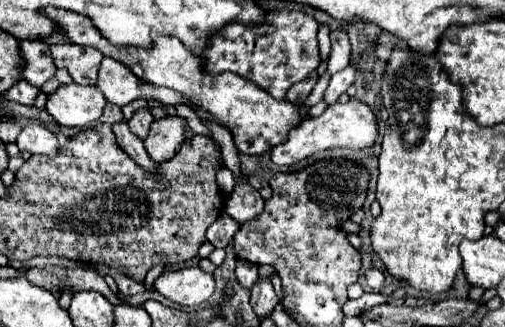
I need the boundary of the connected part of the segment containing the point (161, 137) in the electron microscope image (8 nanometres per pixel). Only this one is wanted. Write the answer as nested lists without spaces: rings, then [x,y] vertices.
[[[165,116],[151,124],[149,136],[145,138],[145,148],[153,162],[163,162],[173,158],[179,146],[185,142],[187,120],[181,116]]]

